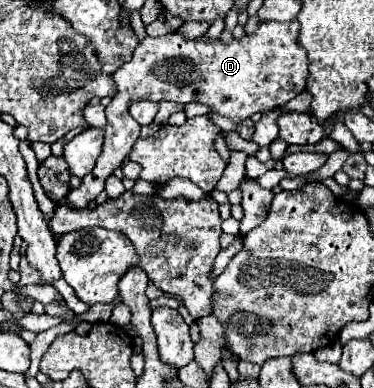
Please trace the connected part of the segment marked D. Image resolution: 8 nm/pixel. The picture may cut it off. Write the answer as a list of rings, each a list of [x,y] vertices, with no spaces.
[[[298,20],[290,22],[262,22],[252,36],[244,36],[240,42],[222,44],[220,40],[184,40],[180,34],[170,32],[160,38],[146,38],[132,54],[132,60],[114,72],[116,94],[106,106],[106,134],[102,156],[90,174],[82,178],[80,188],[74,188],[66,196],[66,204],[74,210],[84,210],[102,190],[106,178],[122,164],[140,136],[140,124],[130,118],[128,106],[148,96],[160,96],[188,104],[200,102],[214,112],[230,118],[232,122],[244,122],[254,112],[268,112],[292,100],[306,90],[306,52],[296,44]]]

